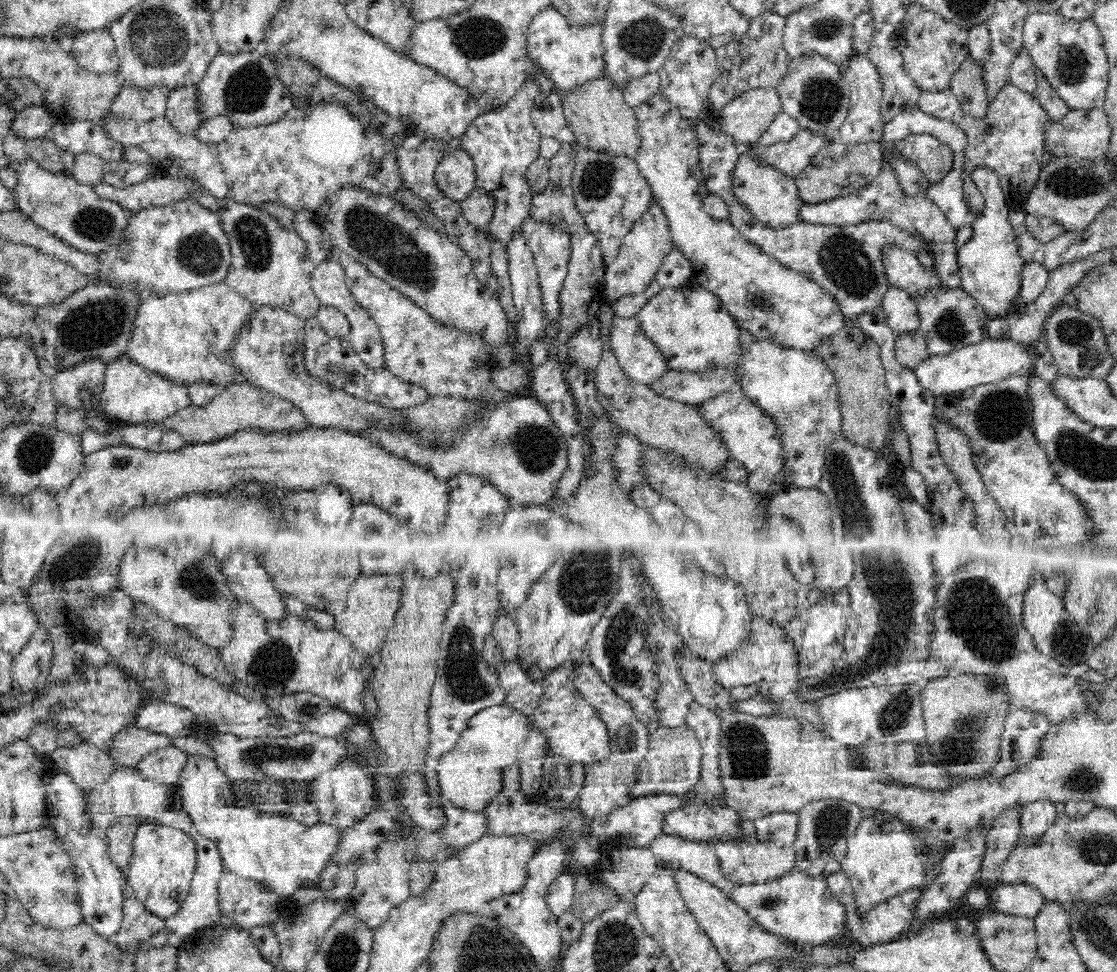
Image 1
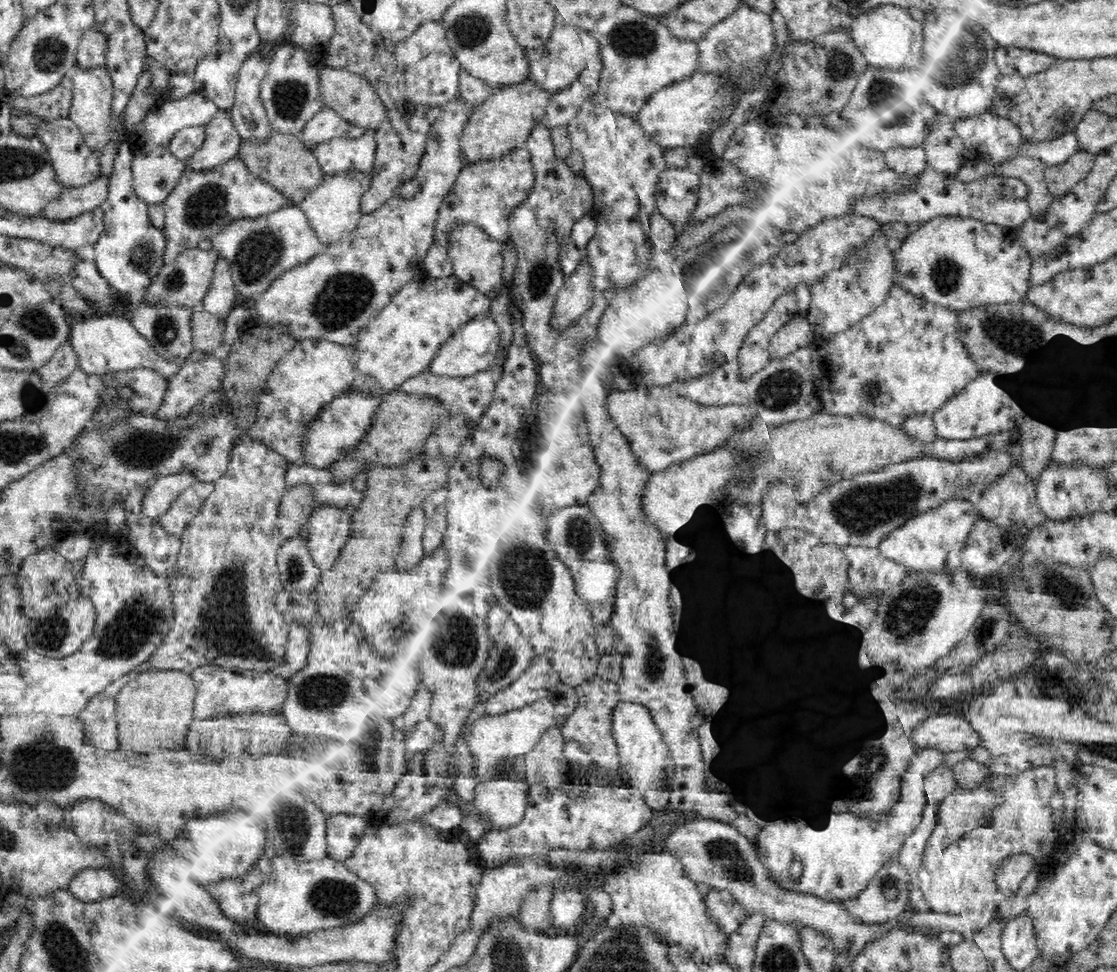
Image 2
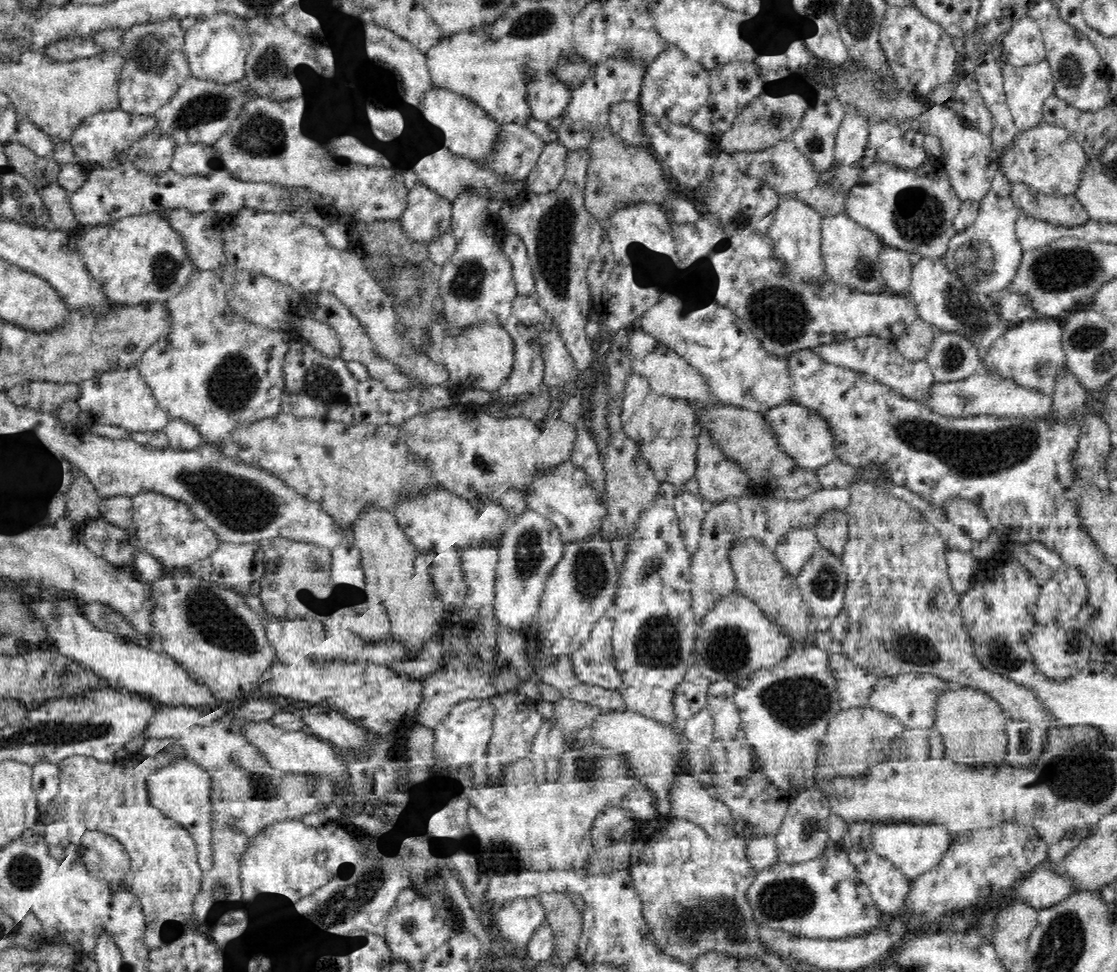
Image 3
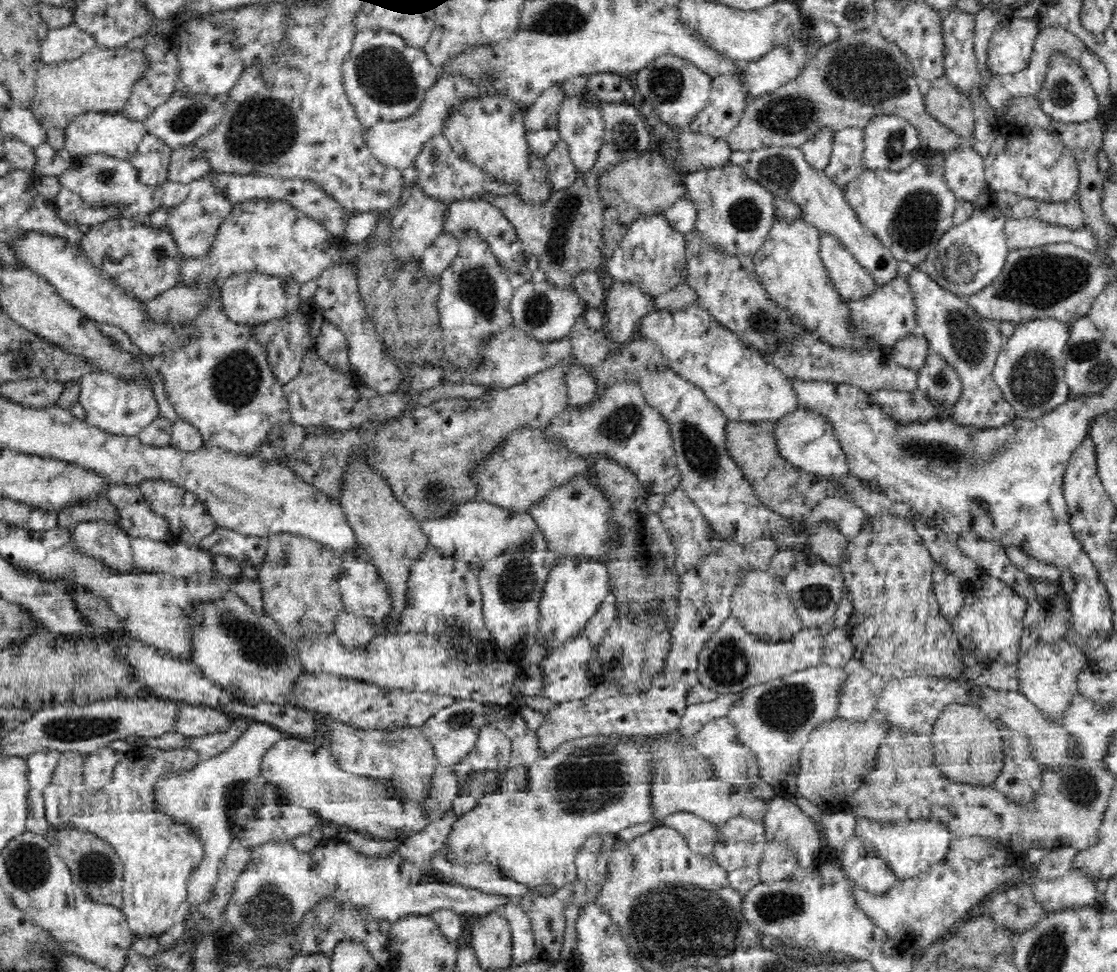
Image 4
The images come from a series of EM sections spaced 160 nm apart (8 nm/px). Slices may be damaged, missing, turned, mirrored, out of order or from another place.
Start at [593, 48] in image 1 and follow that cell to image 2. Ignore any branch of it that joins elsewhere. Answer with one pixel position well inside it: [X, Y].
[556, 61]

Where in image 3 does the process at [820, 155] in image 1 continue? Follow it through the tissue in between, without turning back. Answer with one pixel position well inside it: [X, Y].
[829, 198]

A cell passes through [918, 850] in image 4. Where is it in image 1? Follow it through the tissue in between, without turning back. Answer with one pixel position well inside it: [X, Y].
[882, 860]

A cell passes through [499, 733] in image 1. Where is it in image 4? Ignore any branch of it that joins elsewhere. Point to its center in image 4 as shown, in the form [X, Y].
[454, 731]

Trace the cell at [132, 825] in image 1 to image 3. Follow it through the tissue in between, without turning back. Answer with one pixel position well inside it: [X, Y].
[105, 857]

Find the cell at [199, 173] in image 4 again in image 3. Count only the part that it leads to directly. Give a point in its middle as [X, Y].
[189, 159]

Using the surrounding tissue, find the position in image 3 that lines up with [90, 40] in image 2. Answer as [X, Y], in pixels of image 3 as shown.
[1033, 48]

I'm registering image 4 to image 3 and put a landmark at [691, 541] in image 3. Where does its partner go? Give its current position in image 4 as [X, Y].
[683, 548]

